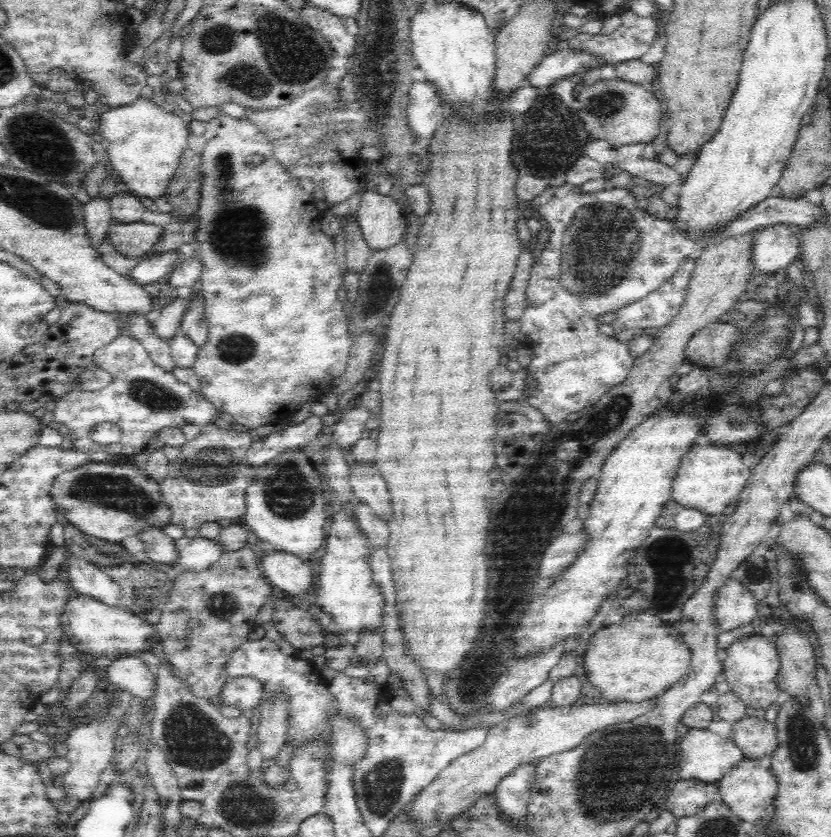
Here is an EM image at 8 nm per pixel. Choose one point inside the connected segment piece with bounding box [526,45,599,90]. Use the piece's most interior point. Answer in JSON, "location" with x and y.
{"location":[563,63]}

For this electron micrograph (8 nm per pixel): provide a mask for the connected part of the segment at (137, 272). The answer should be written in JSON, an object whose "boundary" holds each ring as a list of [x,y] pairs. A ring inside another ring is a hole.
{"boundary":[[[176,249],[145,258],[130,272],[130,279],[142,286],[154,284],[170,273],[174,266],[178,264],[178,260],[184,258],[186,254],[185,249]]]}

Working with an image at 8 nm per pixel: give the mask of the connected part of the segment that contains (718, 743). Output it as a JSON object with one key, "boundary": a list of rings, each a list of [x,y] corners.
{"boundary":[[[707,728],[689,729],[678,743],[679,764],[675,774],[675,779],[678,780],[698,780],[706,784],[717,784],[743,759],[742,750],[730,737],[722,738]]]}

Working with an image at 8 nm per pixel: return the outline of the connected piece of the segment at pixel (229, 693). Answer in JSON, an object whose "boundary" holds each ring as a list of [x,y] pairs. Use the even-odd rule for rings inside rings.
{"boundary":[[[251,676],[227,678],[216,699],[220,706],[234,706],[241,712],[257,708],[262,700],[262,683]]]}

